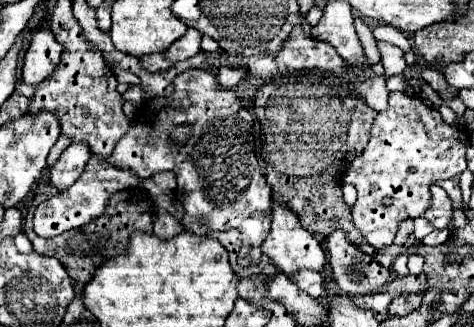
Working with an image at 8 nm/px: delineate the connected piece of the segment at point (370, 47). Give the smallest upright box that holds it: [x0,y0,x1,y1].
[354,17,380,65]

